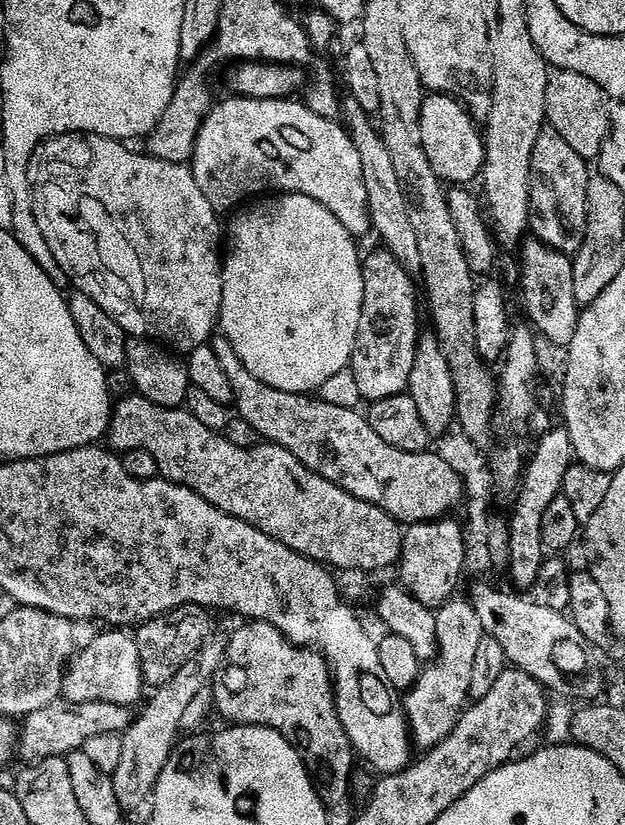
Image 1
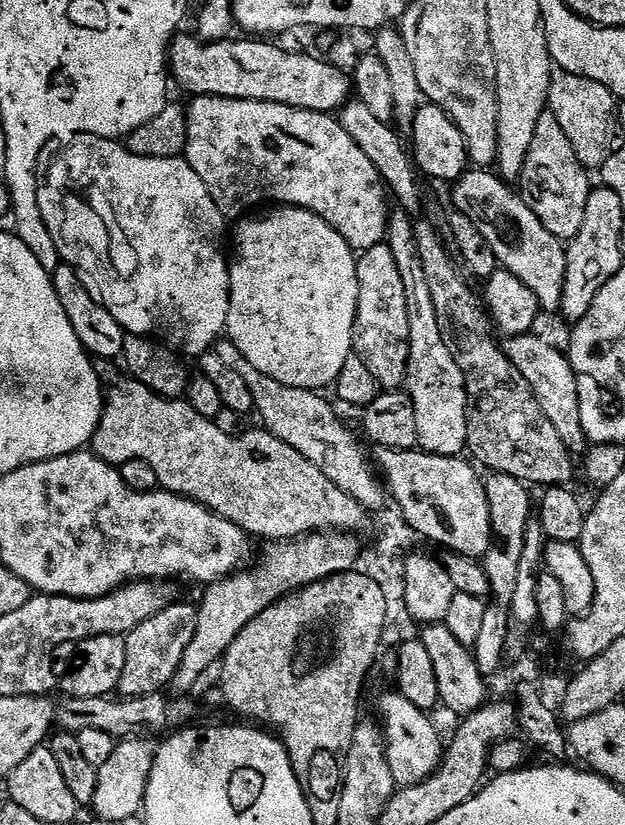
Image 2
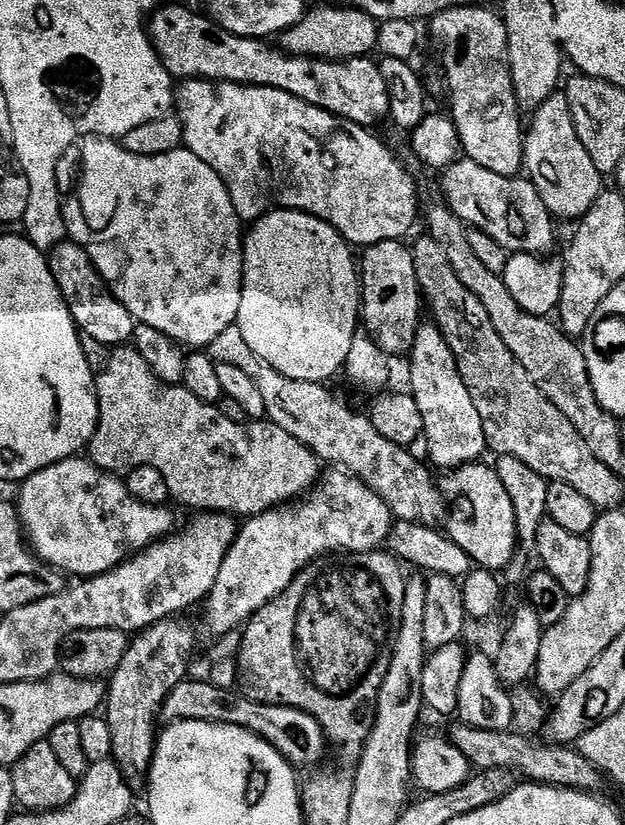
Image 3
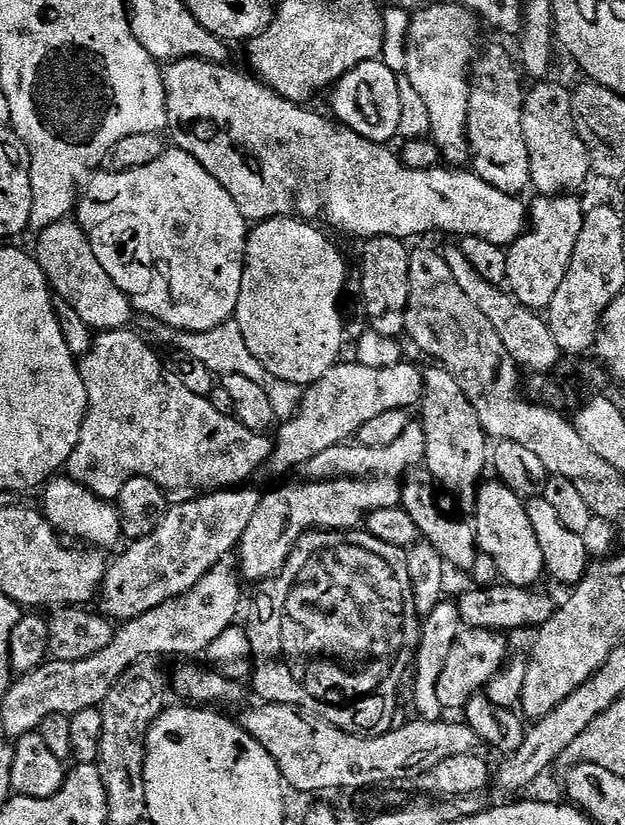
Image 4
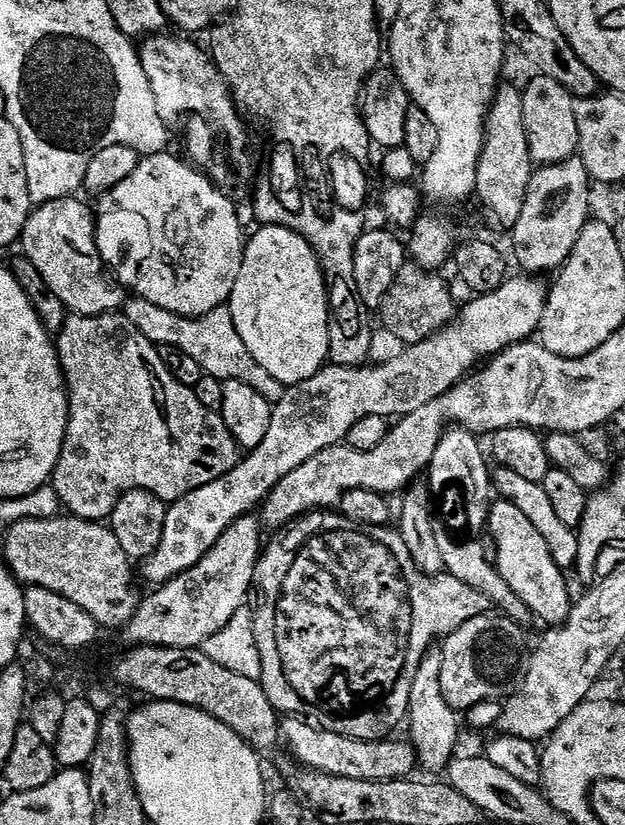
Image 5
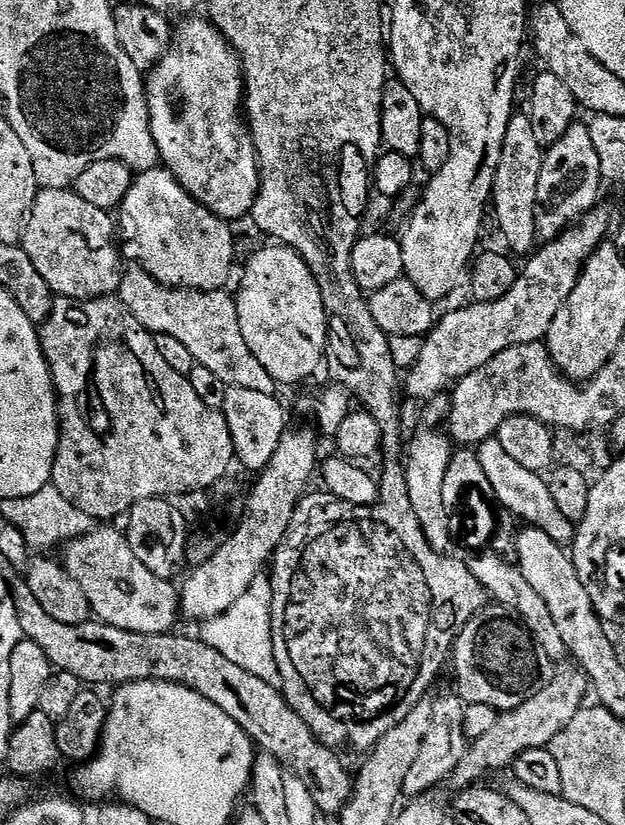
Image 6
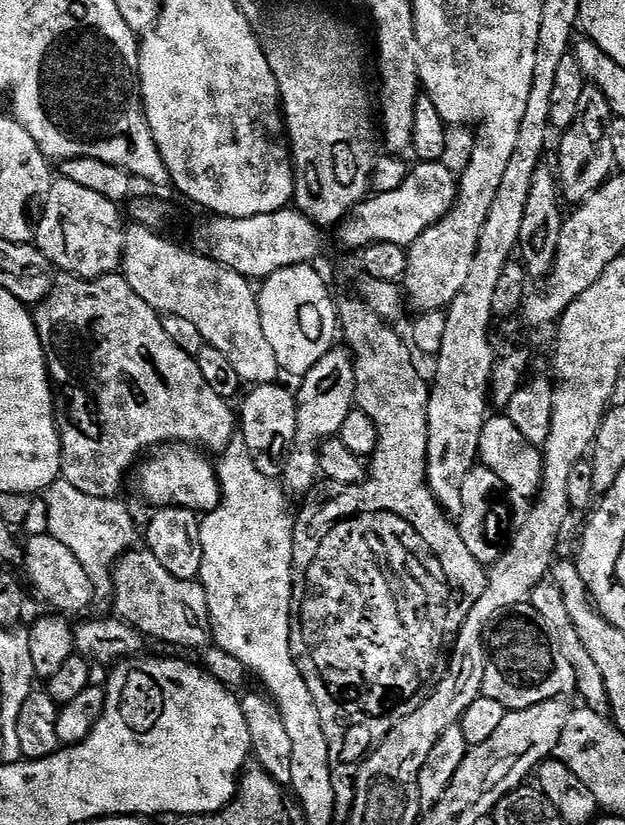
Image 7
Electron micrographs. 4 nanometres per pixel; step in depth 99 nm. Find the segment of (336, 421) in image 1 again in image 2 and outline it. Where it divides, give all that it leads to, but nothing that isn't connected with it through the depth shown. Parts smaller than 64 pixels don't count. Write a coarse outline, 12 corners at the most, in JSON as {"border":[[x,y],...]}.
{"border":[[381,448],[383,483],[421,537],[464,558],[493,539],[460,456]]}

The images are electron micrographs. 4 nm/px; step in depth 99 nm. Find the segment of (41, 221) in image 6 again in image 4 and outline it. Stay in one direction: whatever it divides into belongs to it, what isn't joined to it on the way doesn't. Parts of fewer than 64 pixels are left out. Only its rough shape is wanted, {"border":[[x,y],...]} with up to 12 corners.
{"border":[[75,219],[39,229],[51,291],[100,332],[131,325],[132,301]]}

